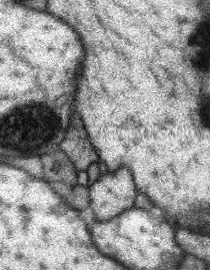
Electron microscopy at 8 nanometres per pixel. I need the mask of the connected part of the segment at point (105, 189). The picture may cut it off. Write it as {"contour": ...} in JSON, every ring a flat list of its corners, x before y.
{"contour":[[129,168,102,174,88,188,90,208,97,220,108,221,134,207,137,188]]}

